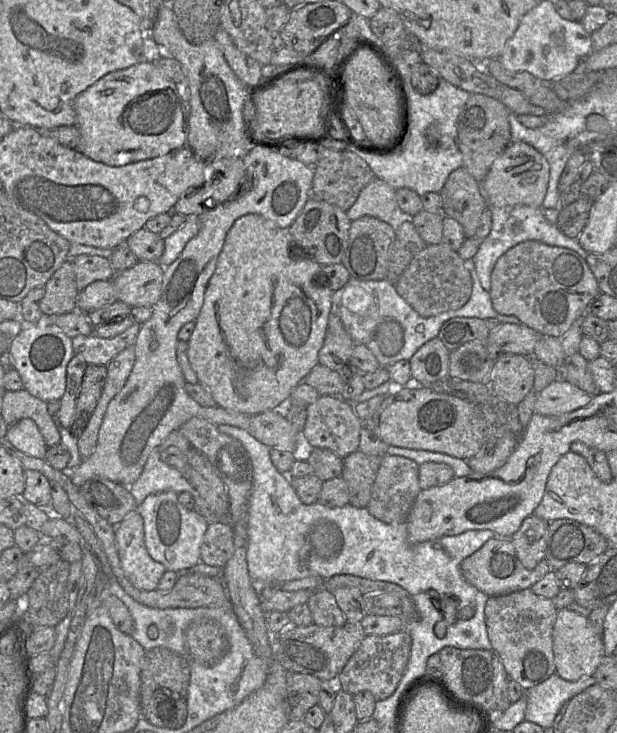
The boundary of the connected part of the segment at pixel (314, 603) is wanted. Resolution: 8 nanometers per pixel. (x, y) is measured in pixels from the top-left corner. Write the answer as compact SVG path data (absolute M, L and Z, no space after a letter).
M319 589L307 601L313 624L322 627L342 627L347 620L331 591Z

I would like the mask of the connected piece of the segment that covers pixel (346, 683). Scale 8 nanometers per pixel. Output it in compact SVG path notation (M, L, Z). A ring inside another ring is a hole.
M406 629L389 635L365 636L358 649L339 673L337 677L338 689L350 695L369 691L377 701L388 698L395 692L404 674L411 643L411 636Z

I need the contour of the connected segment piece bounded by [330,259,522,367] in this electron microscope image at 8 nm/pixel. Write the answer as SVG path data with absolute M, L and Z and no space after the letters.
M464 260L464 266L471 275L472 292L467 303L457 310L425 318L400 297L394 285L386 279L358 280L350 277L342 288L333 292L330 313L340 318L355 344L365 345L374 354L380 367L388 367L400 360L409 361L423 344L438 336L443 323L451 318L497 319L500 323L521 325L518 318L499 314L493 309L490 294L482 287L473 260Z

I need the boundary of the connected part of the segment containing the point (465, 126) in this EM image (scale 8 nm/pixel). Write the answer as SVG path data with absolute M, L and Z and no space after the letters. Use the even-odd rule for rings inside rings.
M470 94L457 120L457 145L462 154L463 167L481 182L490 170L495 159L512 142L510 111L495 98Z

